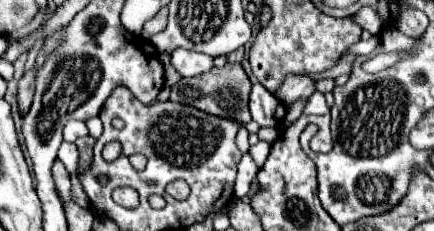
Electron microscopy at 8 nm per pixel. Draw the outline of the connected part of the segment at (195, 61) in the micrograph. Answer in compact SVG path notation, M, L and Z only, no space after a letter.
M176 49L172 53L172 67L178 71L180 77L196 77L212 69L212 57L198 51Z

